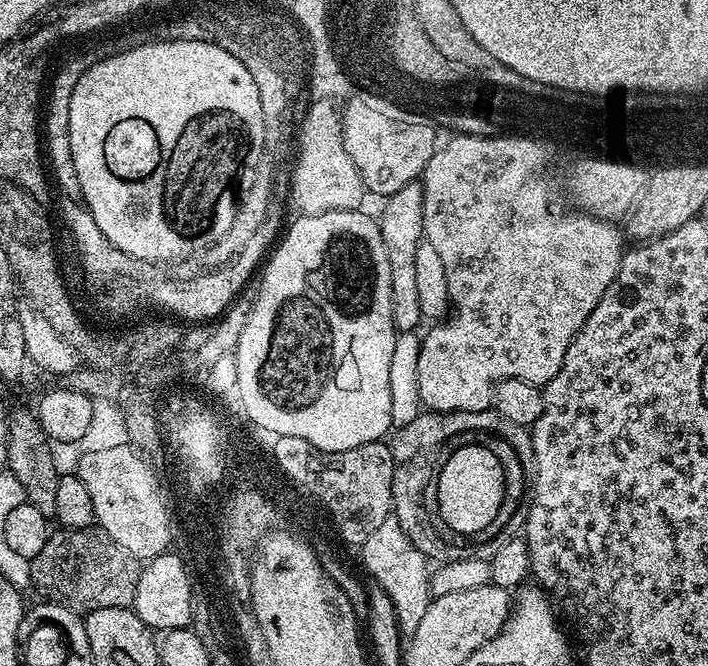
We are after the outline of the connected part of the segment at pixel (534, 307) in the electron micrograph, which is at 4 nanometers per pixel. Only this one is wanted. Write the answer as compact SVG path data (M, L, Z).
M456 134L456 135L453 135L453 136L452 136L452 137L451 137L451 138L452 138L452 139L453 139L453 140L448 140L448 141L446 141L446 142L445 142L445 144L444 144L444 141L443 141L443 143L441 143L441 144L440 144L440 145L439 145L439 147L437 147L437 150L436 150L436 152L435 152L435 153L434 153L434 154L433 154L433 156L432 156L432 157L431 157L431 158L430 158L430 162L429 162L429 163L428 163L428 164L427 164L427 166L426 166L426 167L425 167L425 168L424 168L424 174L423 174L423 177L422 177L422 183L423 183L423 186L424 186L424 197L423 197L423 198L422 198L422 218L423 218L423 219L424 219L424 240L425 240L425 241L426 241L426 243L428 243L428 244L429 244L429 245L430 245L430 246L434 246L434 250L435 250L435 252L437 252L437 254L438 254L438 258L442 258L442 270L444 270L444 271L445 271L445 272L446 272L446 286L447 286L447 287L448 287L448 302L449 302L449 305L450 305L450 311L449 311L449 313L448 313L448 315L447 315L447 317L446 317L446 322L436 322L436 323L433 323L433 324L432 324L432 325L431 325L431 327L429 327L429 328L432 328L432 329L430 329L430 330L429 330L429 332L428 332L428 333L426 333L426 334L425 334L425 333L423 333L423 336L422 336L422 339L421 339L421 342L420 342L420 353L419 353L419 354L418 354L418 394L419 394L419 395L420 395L420 402L421 402L421 405L423 405L423 407L424 407L424 408L425 408L425 409L427 409L427 411L430 411L430 412L450 412L450 411L480 411L480 410L486 410L486 409L488 409L488 408L489 408L489 409L491 409L491 408L492 408L492 407L493 407L493 404L494 404L494 392L493 392L493 388L494 388L494 386L495 386L495 385L497 385L497 384L499 384L499 383L500 383L500 381L502 381L502 380L521 380L521 381L522 381L522 382L530 382L530 383L531 383L531 384L534 384L534 385L537 385L537 386L543 386L543 385L546 385L546 384L548 384L548 383L549 383L549 382L550 382L550 378L554 378L554 377L555 377L555 376L556 376L556 375L557 375L557 374L558 374L558 370L559 370L559 369L560 369L560 367L561 367L561 366L562 366L562 358L566 358L566 350L567 350L567 349L568 349L568 347L569 347L569 346L570 346L570 342L571 342L571 341L572 341L572 340L573 340L573 339L574 339L574 337L576 337L576 335L577 335L577 334L578 334L578 330L582 330L582 326L583 326L583 325L584 325L584 323L585 323L585 322L586 322L586 318L590 318L590 314L591 314L591 313L592 313L592 311L593 311L593 310L594 310L594 306L598 306L598 302L599 302L599 301L600 301L600 299L601 299L601 298L602 298L602 294L606 294L606 290L607 290L607 289L608 289L608 287L609 287L609 286L610 286L610 282L614 282L614 278L615 278L615 277L616 277L616 275L617 275L617 274L618 274L618 266L619 266L619 265L620 265L620 260L621 260L621 258L622 258L622 257L623 257L623 256L624 256L624 254L625 254L625 251L626 251L626 243L625 243L625 244L624 244L624 240L625 240L625 237L624 237L624 236L623 236L623 235L622 235L622 232L621 232L621 236L622 236L622 237L620 237L620 232L619 232L619 230L618 230L618 229L616 229L616 227L617 227L617 225L616 225L616 224L615 224L615 223L612 223L612 222L609 222L609 221L606 221L606 220L601 220L601 219L600 219L600 217L598 217L598 216L594 216L594 215L591 215L591 214L589 214L589 213L587 213L587 212L585 212L585 211L583 211L583 210L577 210L577 212L567 212L567 210L566 210L566 209L564 209L564 208L559 208L559 206L558 206L558 205L556 205L556 200L555 200L555 198L554 198L554 197L552 197L552 188L551 188L551 186L550 186L550 185L548 185L548 184L547 184L547 182L546 182L546 181L544 181L544 148L543 148L543 146L542 146L542 145L540 145L540 144L535 144L535 142L534 142L534 141L532 141L532 140L531 140L531 138L530 138L530 137L528 137L528 136L506 136L506 135L507 135L507 134L497 134L497 135L493 135L493 136L478 136L478 135L461 135L461 134Z

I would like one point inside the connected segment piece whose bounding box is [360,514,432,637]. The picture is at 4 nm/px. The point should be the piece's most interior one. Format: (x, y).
(395, 564)

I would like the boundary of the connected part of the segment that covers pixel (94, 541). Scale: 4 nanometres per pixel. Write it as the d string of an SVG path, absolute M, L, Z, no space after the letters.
M100 527L86 529L61 529L53 531L42 550L32 562L31 585L44 596L49 603L64 605L72 612L85 615L96 609L129 607L137 592L141 561L114 542Z

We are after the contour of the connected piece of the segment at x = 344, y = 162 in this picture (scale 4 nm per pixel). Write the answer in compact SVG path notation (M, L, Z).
M311 102L298 125L298 151L290 173L290 204L305 216L350 212L361 207L366 189L340 137L341 113L333 102Z

